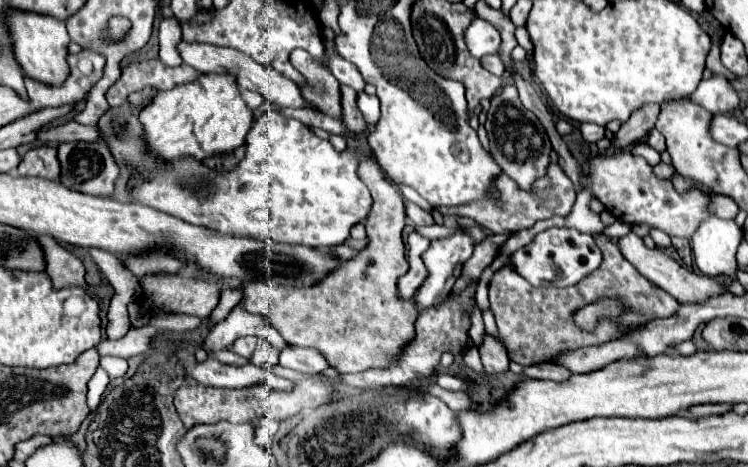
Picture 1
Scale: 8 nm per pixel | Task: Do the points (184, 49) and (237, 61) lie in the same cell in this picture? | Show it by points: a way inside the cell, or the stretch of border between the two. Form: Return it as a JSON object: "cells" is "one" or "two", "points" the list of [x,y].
{"cells":"one","points":[[212,65],[227,61]]}

